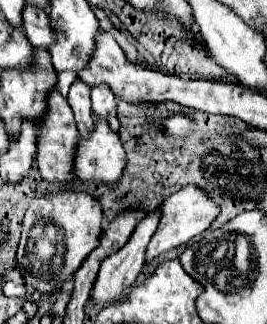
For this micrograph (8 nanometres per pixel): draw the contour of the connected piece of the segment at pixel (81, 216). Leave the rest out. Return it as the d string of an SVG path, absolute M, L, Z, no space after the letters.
M60 191L56 195L36 197L22 223L22 239L16 253L16 263L26 277L26 285L52 293L72 279L74 271L82 265L82 259L98 247L98 233L102 225L100 203L88 193Z

